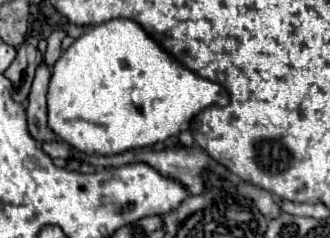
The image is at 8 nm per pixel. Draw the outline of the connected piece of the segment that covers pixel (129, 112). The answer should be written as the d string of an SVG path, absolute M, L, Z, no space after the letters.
M111 19L103 25L97 25L93 27L91 31L83 33L79 39L75 39L75 43L61 53L61 57L57 59L57 63L53 65L51 69L51 83L49 83L49 93L47 93L47 107L49 107L49 129L65 143L69 143L71 147L79 149L81 153L95 153L95 155L117 155L117 153L125 153L125 151L131 151L131 149L139 149L139 147L149 147L149 145L155 145L159 141L165 141L167 137L171 135L179 135L181 131L187 131L189 129L189 123L191 119L203 111L205 107L209 105L227 105L229 103L229 95L225 93L225 89L209 79L203 79L199 77L197 73L189 71L187 67L183 67L181 63L177 63L171 55L167 55L157 43L155 39L151 39L143 29L141 25L137 25L135 21L131 19Z

